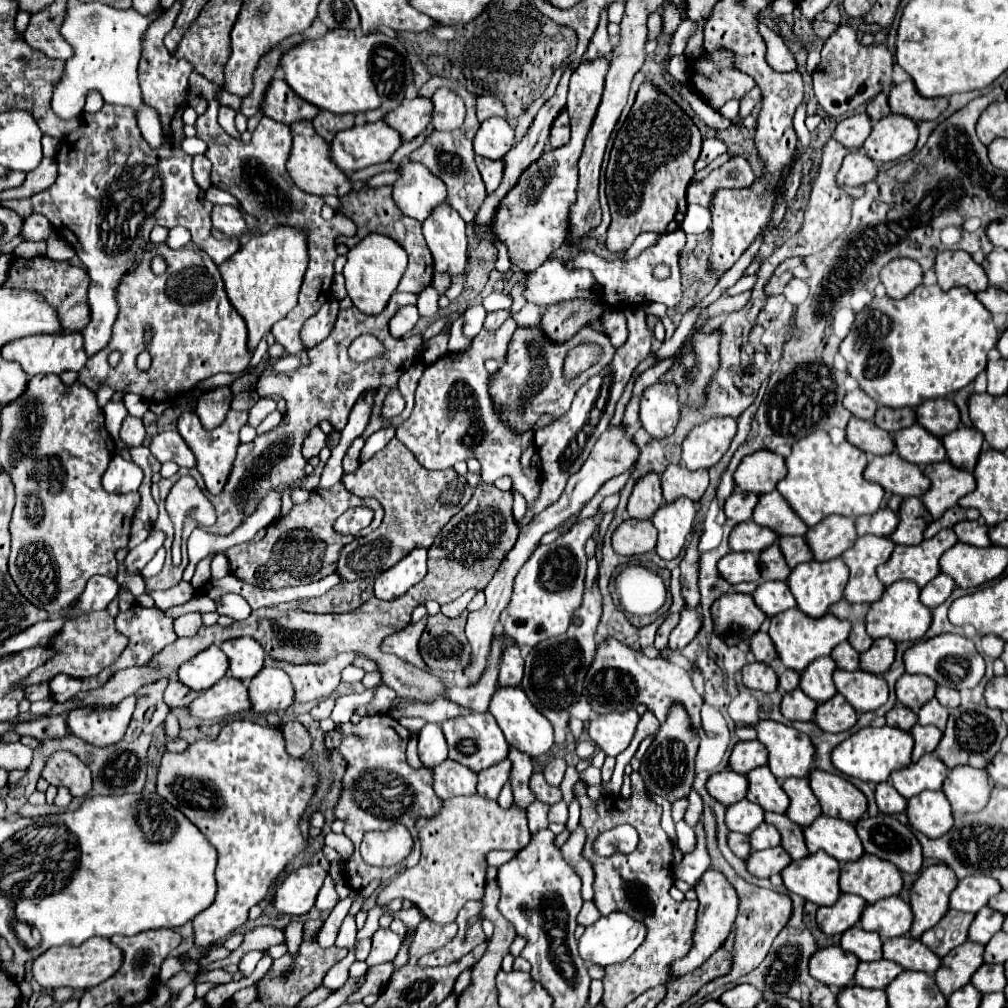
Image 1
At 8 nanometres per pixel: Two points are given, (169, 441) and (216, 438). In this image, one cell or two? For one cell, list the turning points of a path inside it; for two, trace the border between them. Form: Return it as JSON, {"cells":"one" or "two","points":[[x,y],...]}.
{"cells":"two","points":[[175,429],[193,452],[196,459],[196,467]]}

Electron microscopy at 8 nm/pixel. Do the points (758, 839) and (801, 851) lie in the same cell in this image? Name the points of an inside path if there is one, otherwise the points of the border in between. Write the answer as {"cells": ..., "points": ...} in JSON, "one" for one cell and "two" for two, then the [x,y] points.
{"cells":"two","points":[[764,822],[773,824],[773,827],[777,828],[777,831],[780,833],[781,836],[780,846]]}

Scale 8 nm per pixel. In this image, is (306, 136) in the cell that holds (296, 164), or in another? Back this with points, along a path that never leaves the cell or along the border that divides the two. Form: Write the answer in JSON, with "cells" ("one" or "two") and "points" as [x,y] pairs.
{"cells":"one","points":[[306,162]]}

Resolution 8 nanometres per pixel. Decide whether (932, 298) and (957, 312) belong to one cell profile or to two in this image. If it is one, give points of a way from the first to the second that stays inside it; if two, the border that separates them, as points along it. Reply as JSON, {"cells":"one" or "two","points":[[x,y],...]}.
{"cells":"one","points":[[934,313]]}

